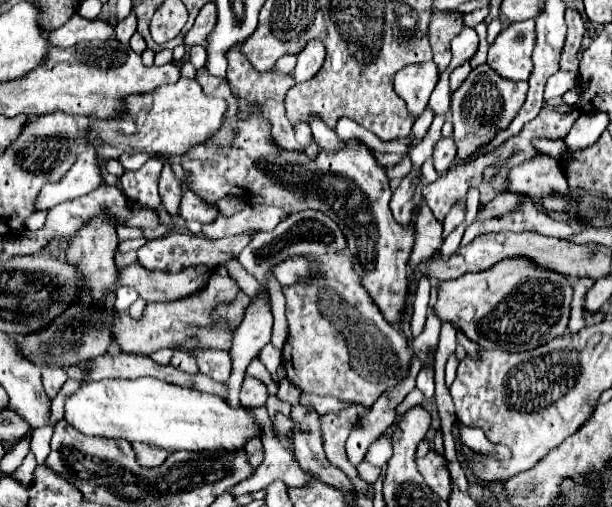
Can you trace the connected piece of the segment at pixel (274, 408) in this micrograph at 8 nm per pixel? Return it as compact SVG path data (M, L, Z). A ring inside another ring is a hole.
M275 394L269 396L266 402L266 409L272 422L275 420L275 414L277 412L289 416L291 413L291 407L292 406L289 403L281 401Z

